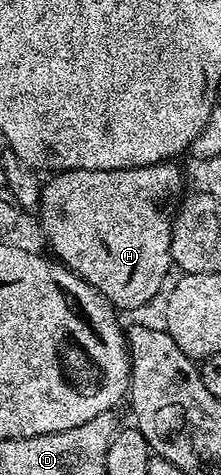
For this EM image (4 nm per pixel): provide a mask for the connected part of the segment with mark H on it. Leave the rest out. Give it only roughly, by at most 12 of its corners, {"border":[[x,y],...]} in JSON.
{"border":[[175,161],[40,187],[55,261],[117,311],[173,269]]}

